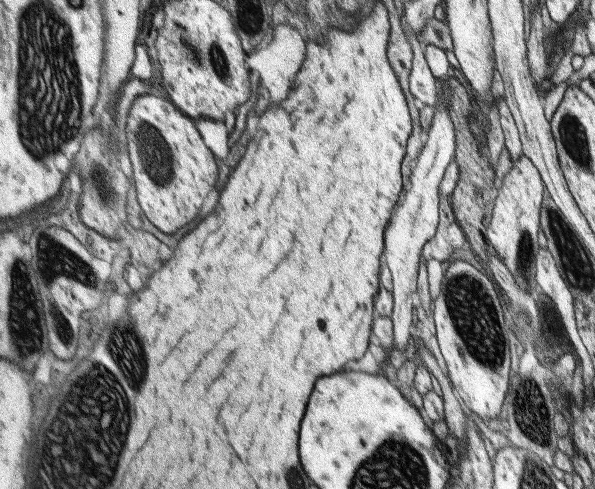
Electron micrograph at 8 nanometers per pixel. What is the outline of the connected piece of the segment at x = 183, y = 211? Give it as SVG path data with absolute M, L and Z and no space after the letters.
M141 95L134 102L127 123L128 153L134 163L134 185L142 209L157 229L176 233L198 217L206 197L216 187L220 179L216 157L202 141L190 116L162 96Z

